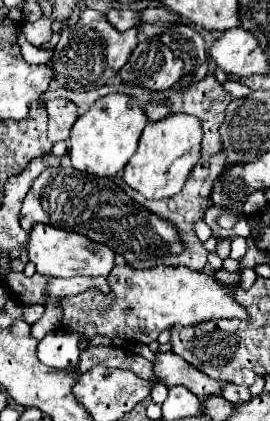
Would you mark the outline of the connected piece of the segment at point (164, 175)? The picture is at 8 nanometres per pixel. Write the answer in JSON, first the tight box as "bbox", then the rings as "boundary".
{"bbox":[124,114,202,200],"boundary":[[[170,114],[164,120],[150,122],[142,132],[136,154],[124,168],[124,182],[148,200],[162,200],[174,196],[184,188],[190,170],[200,160],[200,136],[202,132],[196,116]]]}

